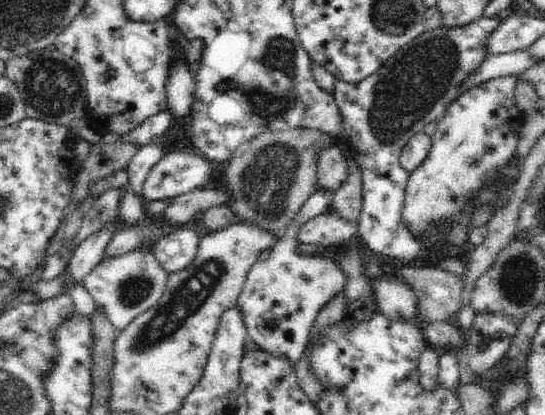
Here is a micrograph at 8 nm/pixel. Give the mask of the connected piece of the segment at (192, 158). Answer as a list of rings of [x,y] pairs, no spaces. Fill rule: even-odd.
[[[191,150],[166,153],[150,170],[143,185],[143,198],[148,201],[176,199],[178,196],[204,188],[213,177],[215,162]]]

